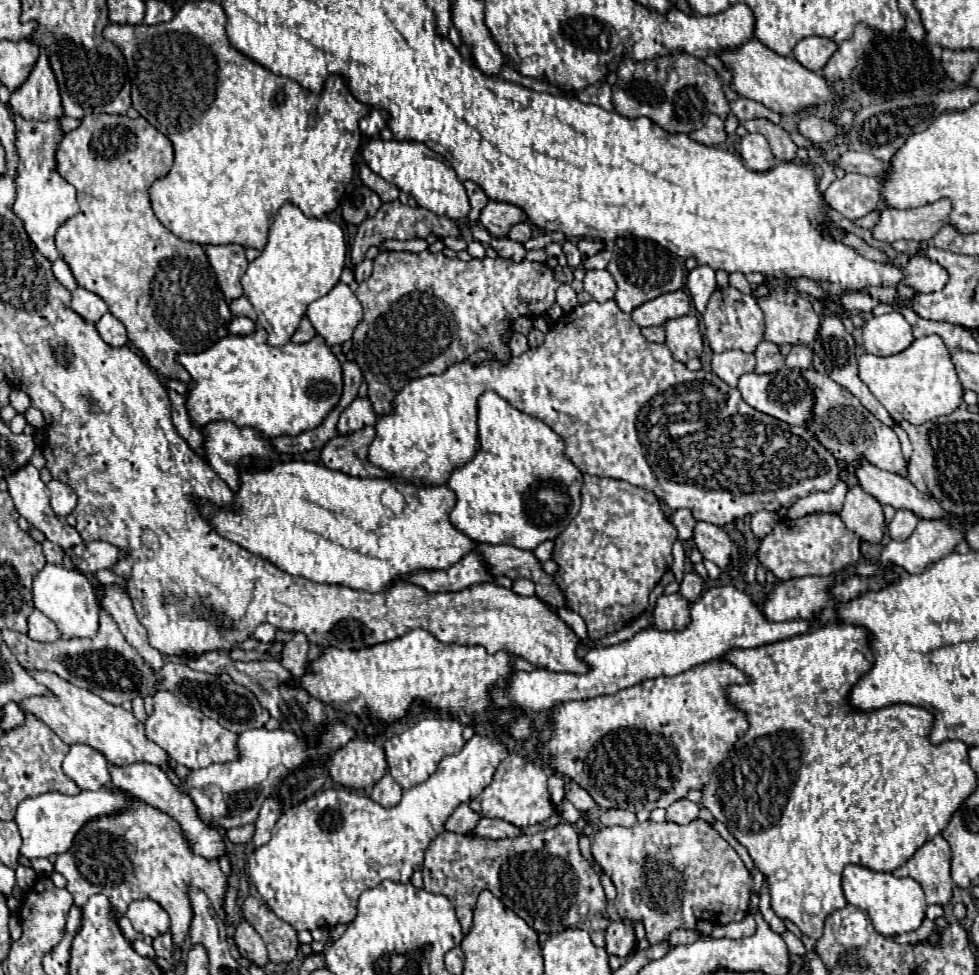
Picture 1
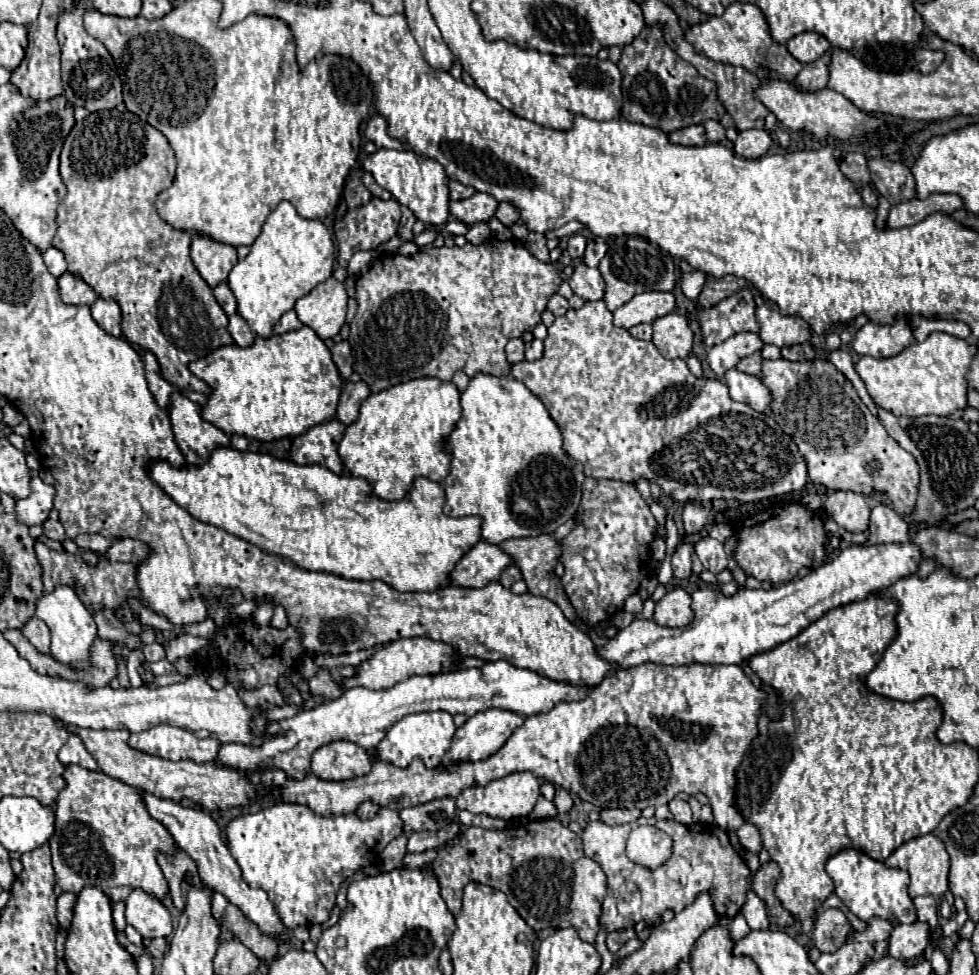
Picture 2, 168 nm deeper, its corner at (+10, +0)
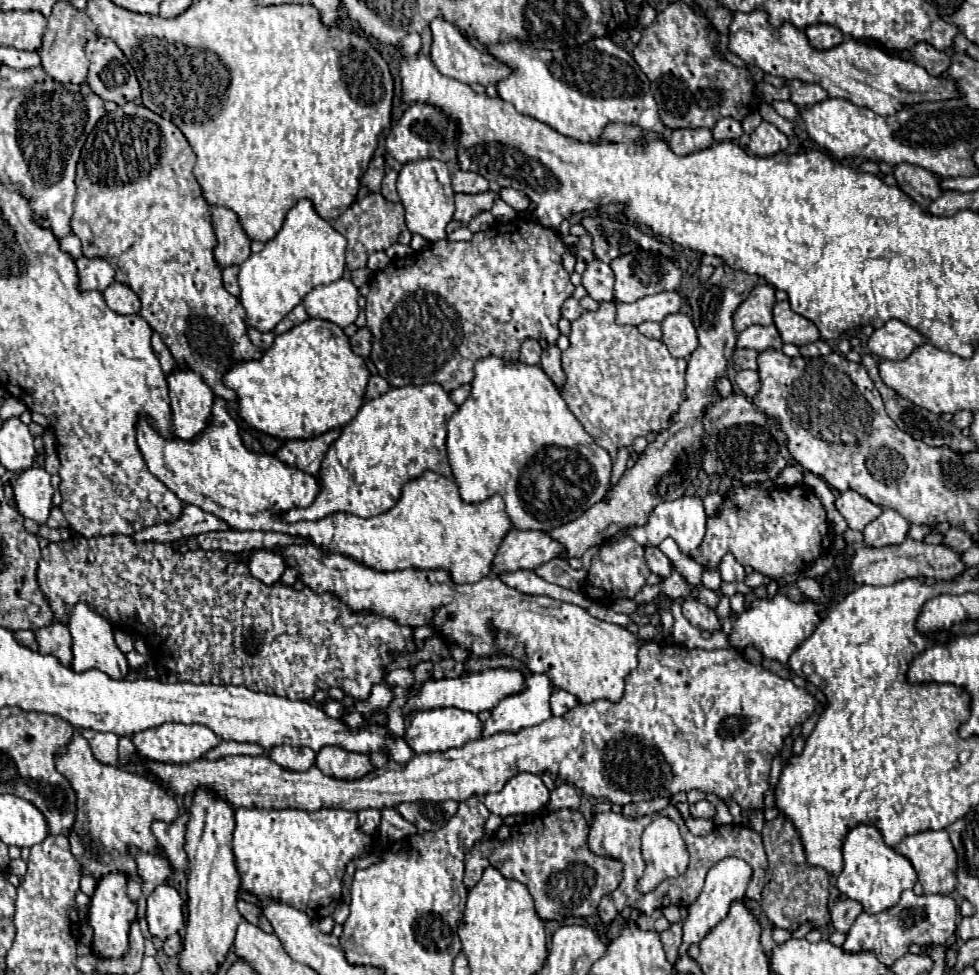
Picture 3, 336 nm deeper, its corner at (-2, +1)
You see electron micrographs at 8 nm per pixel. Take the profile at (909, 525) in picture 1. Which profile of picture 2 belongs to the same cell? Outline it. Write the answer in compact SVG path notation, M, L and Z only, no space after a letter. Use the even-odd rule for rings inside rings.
M877 504L871 510L867 544L903 544L909 540L907 522L889 506Z

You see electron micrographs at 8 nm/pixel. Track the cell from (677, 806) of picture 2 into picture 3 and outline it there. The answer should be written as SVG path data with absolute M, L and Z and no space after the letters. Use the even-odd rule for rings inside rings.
M699 801L699 803L691 805L689 811L693 817L701 817L701 819L713 819L713 815L715 815L715 807L709 801Z

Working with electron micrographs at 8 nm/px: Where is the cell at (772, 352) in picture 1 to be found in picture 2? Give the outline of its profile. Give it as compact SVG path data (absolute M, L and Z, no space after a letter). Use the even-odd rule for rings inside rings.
M755 352L755 354L747 356L747 358L741 358L735 368L737 368L739 372L759 376L759 374L761 374L761 352Z

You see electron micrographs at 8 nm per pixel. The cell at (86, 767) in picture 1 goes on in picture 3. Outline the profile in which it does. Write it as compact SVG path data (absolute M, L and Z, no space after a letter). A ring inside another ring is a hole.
M83 729L81 735L87 739L97 761L105 765L119 765L119 737L115 737L115 733L95 733L93 729Z

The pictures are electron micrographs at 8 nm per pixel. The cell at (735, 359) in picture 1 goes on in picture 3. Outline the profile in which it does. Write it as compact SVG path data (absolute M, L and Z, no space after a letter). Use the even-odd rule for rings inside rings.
M751 325L737 337L737 349L755 349L757 353L761 353L767 349L781 351L781 347L781 337L773 325Z

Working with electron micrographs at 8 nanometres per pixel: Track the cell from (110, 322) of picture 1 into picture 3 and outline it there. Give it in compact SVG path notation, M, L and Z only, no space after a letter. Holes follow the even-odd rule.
M113 283L103 293L105 303L117 315L137 315L139 313L139 297L123 283Z

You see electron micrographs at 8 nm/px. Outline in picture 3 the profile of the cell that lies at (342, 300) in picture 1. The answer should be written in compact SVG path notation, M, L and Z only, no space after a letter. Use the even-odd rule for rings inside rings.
M337 279L329 285L315 287L303 299L303 305L309 317L325 319L345 329L347 325L355 323L359 315L357 297L359 297L359 291L349 279Z

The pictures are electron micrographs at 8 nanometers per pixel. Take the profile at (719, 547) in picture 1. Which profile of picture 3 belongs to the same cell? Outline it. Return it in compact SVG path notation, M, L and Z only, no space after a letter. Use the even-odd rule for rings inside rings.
M731 553L723 555L723 559L719 563L719 571L721 571L723 581L743 581L743 577L745 577L743 565Z

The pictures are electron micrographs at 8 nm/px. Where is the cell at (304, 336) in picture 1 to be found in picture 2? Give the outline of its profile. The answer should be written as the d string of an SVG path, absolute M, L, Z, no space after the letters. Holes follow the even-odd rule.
M289 310L289 312L285 312L281 318L279 318L279 322L275 324L275 328L273 328L273 334L285 334L285 332L291 332L291 330L299 330L303 324L301 324L301 320L297 318L297 314L295 314L295 310Z

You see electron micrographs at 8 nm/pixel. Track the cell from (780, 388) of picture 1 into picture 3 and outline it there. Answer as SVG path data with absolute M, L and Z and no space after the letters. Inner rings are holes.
M739 371L735 377L735 383L739 385L739 389L747 395L747 397L755 397L759 393L761 381L759 381L759 373L757 371Z

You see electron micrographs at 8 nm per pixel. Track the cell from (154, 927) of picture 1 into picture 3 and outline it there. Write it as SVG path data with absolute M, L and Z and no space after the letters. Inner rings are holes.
M157 885L153 893L147 895L147 923L151 935L159 939L185 931L183 901L175 887Z

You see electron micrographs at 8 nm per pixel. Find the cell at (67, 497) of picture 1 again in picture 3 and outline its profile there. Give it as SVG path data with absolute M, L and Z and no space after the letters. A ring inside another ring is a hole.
M43 467L27 469L27 473L21 473L15 483L19 513L37 525L45 525L53 509L53 493L55 487L51 485L51 475Z

